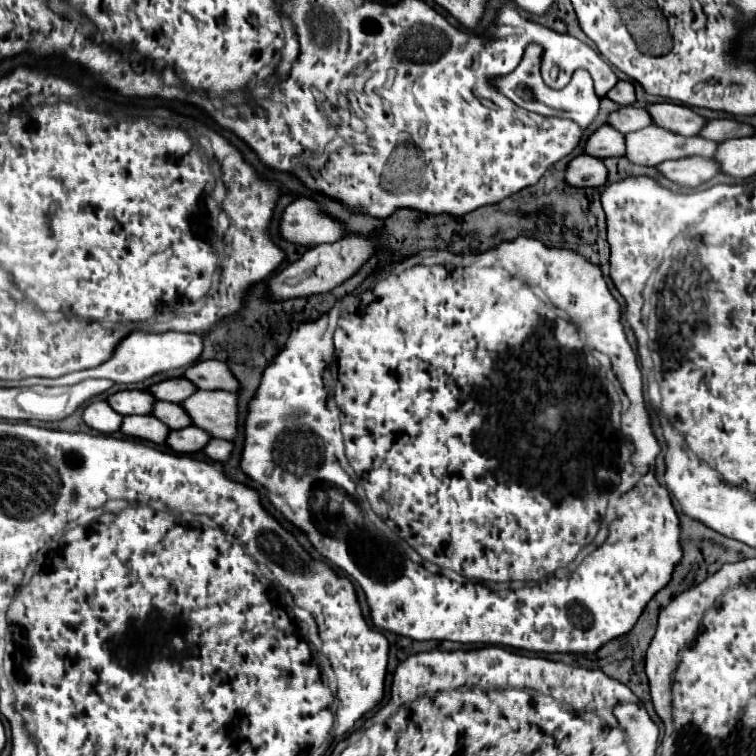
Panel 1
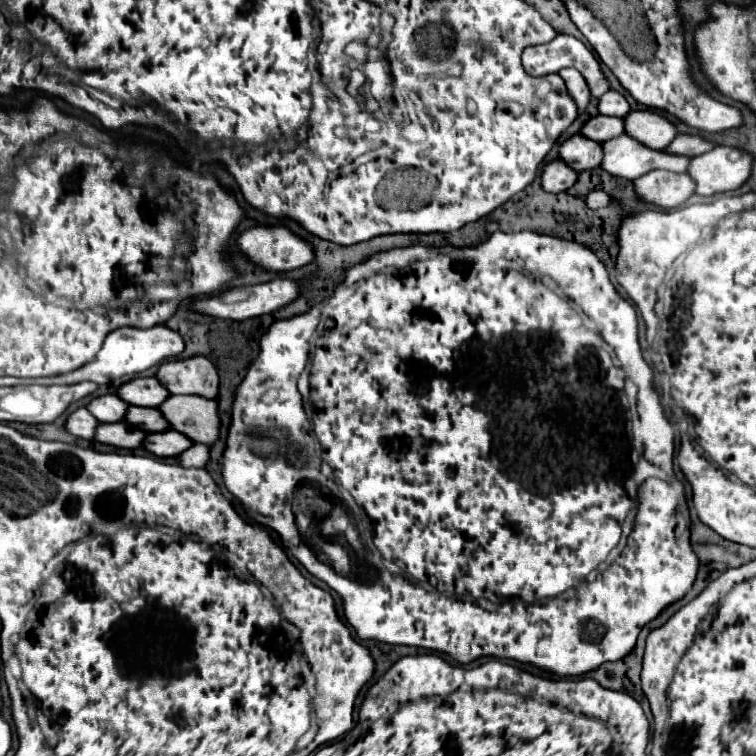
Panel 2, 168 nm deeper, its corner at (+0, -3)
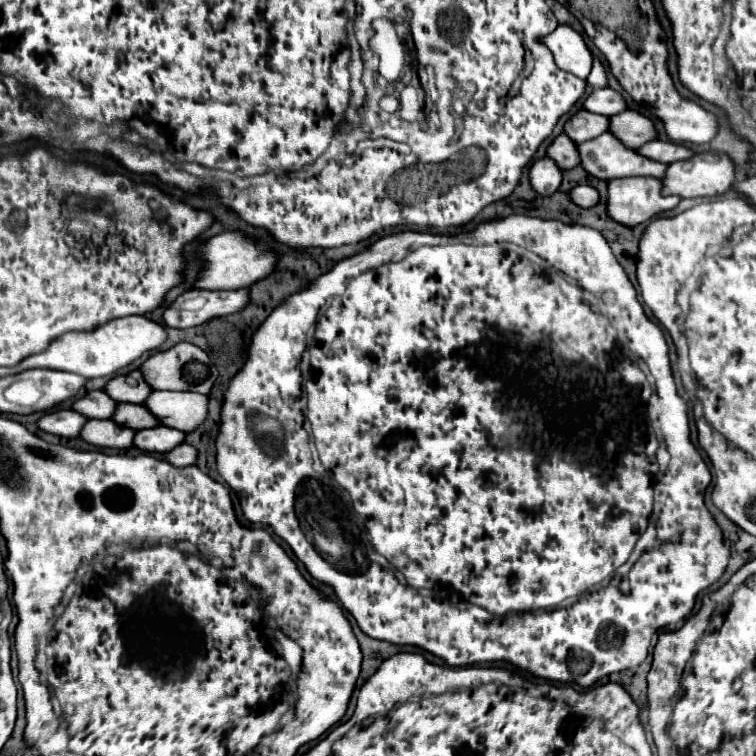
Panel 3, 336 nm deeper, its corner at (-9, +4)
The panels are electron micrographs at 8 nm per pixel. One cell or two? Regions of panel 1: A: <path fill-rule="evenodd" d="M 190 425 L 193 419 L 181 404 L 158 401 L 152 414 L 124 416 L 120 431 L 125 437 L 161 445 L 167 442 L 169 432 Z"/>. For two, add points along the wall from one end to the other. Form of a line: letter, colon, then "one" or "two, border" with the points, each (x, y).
A: two, border (151, 414), (157, 416), (171, 430)

